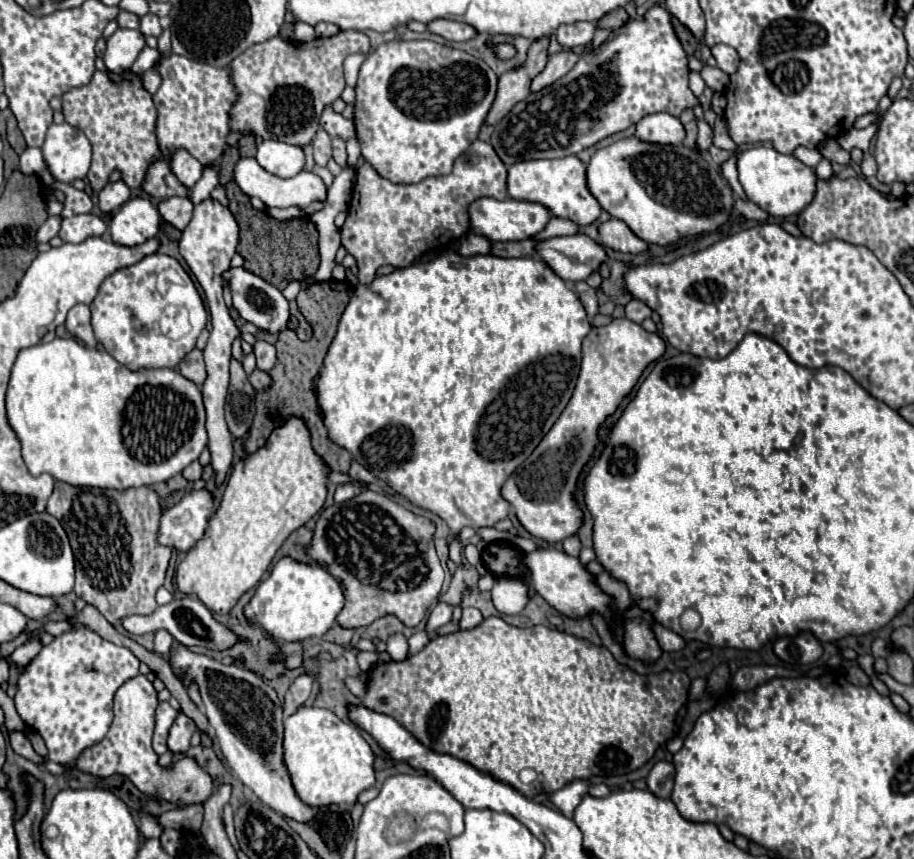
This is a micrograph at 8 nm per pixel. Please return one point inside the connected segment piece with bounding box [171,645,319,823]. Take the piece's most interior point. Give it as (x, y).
(247, 715)

